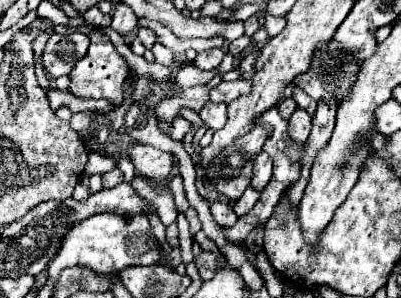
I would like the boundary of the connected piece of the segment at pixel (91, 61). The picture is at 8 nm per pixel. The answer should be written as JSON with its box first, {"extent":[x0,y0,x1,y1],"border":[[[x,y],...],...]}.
{"extent":[53,25,127,106],"border":[[[65,25],[54,26],[53,32],[56,34],[69,34],[75,30],[89,35],[91,44],[89,44],[89,52],[73,66],[69,78],[71,78],[71,86],[69,86],[69,92],[77,98],[93,98],[93,100],[99,100],[99,98],[105,98],[109,100],[113,106],[121,106],[123,102],[123,92],[121,92],[121,84],[127,76],[127,62],[117,54],[115,46],[111,44],[109,36],[101,30],[90,28],[87,25],[82,25],[80,28],[70,28]]]}

